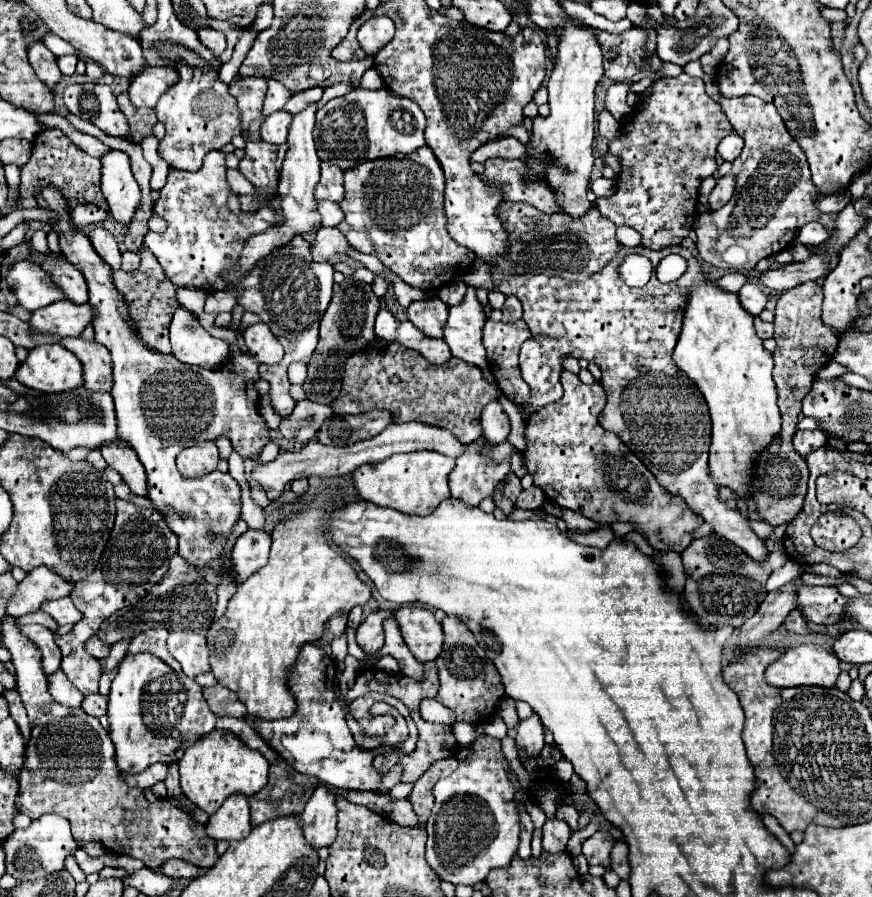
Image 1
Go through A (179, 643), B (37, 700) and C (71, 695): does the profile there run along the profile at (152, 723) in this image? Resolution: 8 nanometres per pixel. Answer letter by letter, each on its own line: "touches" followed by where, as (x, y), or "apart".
A: touches (187, 675)
B: touches (114, 753)
C: apart

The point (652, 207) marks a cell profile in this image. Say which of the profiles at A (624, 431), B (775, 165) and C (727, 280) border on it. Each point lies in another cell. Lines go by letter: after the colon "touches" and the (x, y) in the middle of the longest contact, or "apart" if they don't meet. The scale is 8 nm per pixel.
A: touches (658, 249)
B: touches (726, 116)
C: apart

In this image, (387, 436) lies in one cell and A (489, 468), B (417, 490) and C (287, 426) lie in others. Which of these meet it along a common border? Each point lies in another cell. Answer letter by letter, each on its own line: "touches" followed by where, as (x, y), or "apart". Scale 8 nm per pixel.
A: touches (462, 453)
B: touches (405, 452)
C: touches (307, 442)

